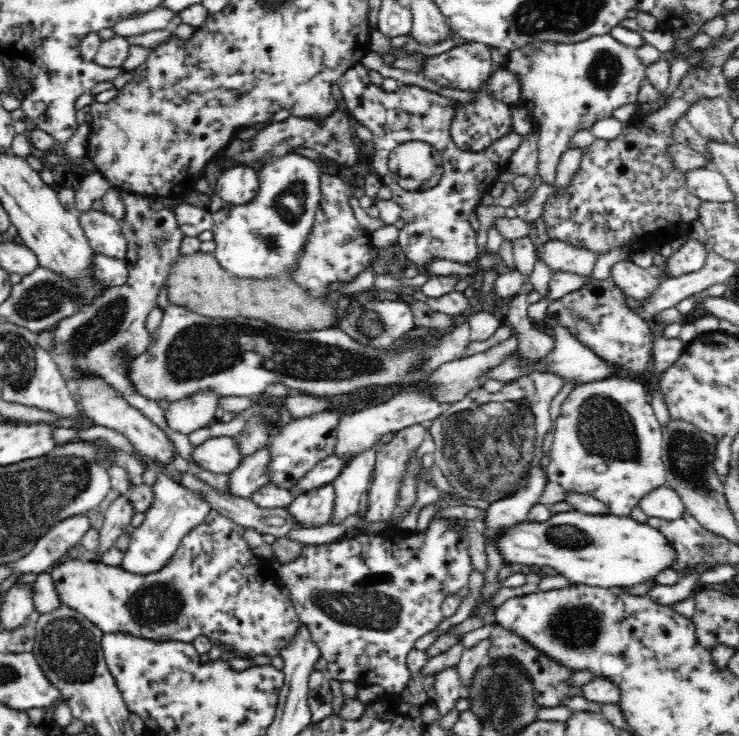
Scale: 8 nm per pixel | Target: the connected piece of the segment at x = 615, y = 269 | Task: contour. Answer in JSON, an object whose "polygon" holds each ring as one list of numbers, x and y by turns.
{"polygon":[[631,260,619,261,612,264,609,280,627,297,642,300,652,296,652,292,660,284,659,277,652,269,644,269]]}

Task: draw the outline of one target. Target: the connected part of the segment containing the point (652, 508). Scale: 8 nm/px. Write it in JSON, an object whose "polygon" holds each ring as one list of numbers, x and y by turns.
{"polygon":[[666,485,650,491,640,499,640,508,650,519,673,521,685,513,685,504,680,495]]}

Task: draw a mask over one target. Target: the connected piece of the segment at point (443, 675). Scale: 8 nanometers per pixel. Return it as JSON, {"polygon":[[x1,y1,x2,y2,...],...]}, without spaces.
{"polygon":[[456,667,444,669,436,673,434,684,435,705,441,718,446,716,456,706,456,701,462,698,462,686]]}

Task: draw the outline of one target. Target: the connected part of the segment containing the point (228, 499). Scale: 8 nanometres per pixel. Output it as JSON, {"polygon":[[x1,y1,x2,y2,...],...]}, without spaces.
{"polygon":[[184,473,182,475,182,486,189,488,190,490,199,490,206,500,209,500,210,506,222,513,226,518,233,520,236,524,243,526,245,529,252,529,256,532,263,534,270,534,276,538,288,537,288,533,292,530,299,529,301,524,294,518,288,507,282,506,282,508,260,508,251,498,245,499,230,495,230,493,222,493,217,489,209,487,208,484,200,481,194,473]]}

